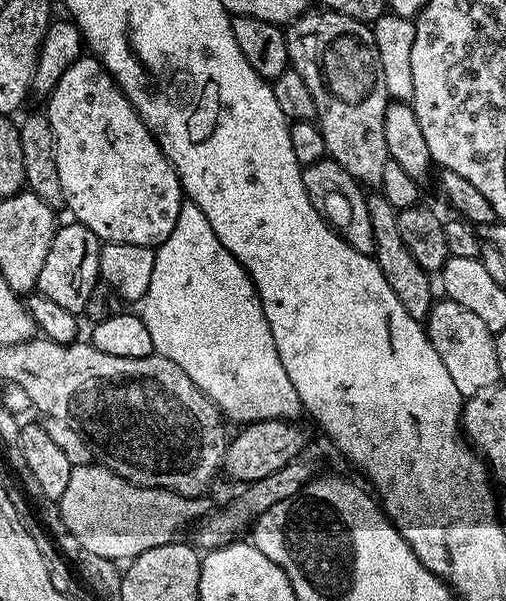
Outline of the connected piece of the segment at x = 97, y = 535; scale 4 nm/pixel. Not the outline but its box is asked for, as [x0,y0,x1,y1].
[59,464,210,560]

